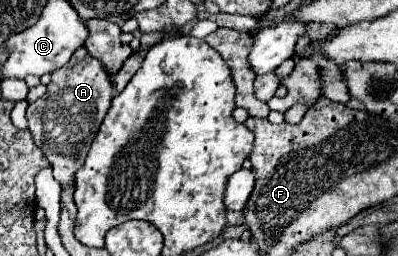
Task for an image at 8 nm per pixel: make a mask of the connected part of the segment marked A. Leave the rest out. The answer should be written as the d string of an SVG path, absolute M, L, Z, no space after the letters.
M79 48L71 56L69 64L55 70L51 76L53 78L47 86L45 96L29 104L27 120L35 144L45 152L53 168L55 180L67 186L75 182L75 172L81 168L89 146L97 136L97 130L111 106L115 90L107 72L101 68L101 62L97 62L87 52L87 48Z

